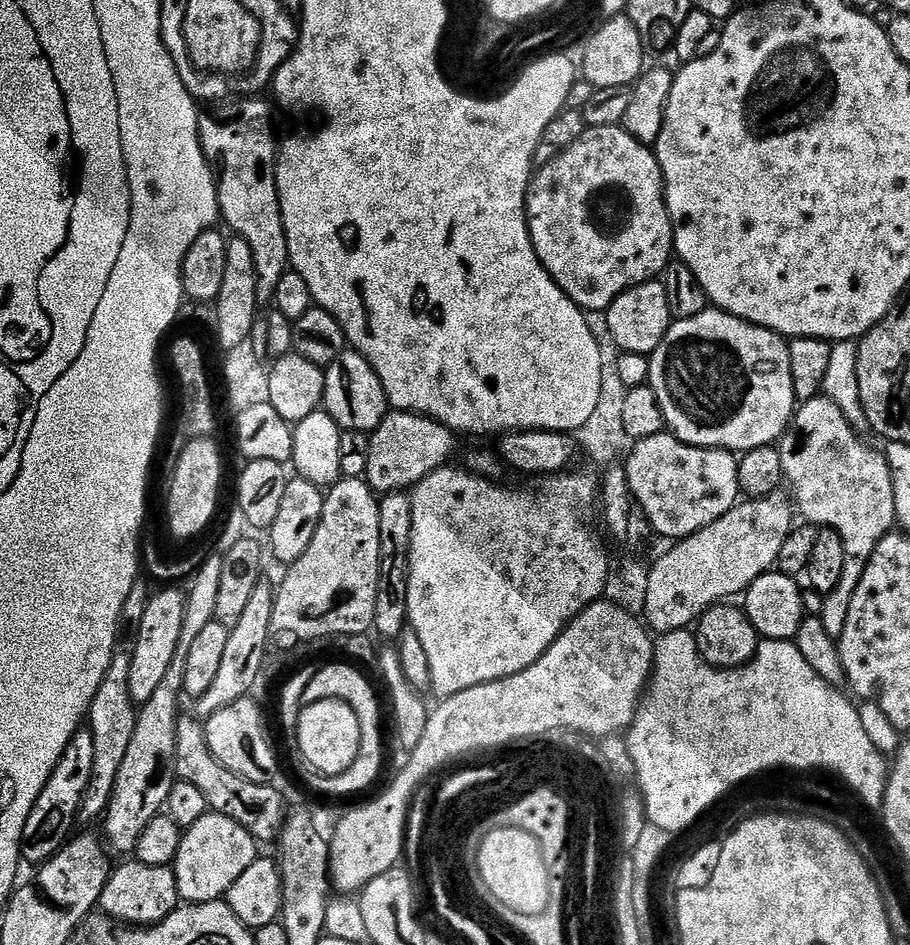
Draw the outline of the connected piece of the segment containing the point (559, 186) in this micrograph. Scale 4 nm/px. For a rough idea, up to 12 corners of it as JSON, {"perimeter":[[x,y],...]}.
{"perimeter":[[588,131],[535,173],[532,245],[587,311],[674,256],[655,151]]}

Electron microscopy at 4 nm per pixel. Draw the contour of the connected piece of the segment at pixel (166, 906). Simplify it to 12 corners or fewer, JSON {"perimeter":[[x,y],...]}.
{"perimeter":[[124,864],[100,895],[103,915],[151,926],[181,903],[169,866]]}

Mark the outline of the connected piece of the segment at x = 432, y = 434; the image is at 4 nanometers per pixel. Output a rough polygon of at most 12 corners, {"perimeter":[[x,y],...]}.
{"perimeter":[[389,411],[368,441],[377,494],[411,490],[449,463],[454,433]]}

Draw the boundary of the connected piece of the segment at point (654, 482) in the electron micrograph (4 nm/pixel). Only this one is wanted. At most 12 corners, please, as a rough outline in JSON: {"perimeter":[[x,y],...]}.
{"perimeter":[[671,434],[626,456],[633,501],[672,542],[742,496],[738,460]]}

